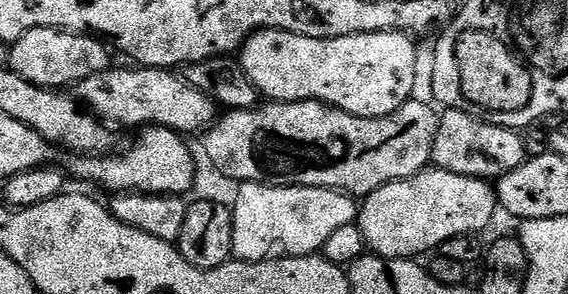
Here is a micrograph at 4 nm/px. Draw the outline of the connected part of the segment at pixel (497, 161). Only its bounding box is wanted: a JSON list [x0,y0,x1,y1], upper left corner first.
[431,110,526,180]

